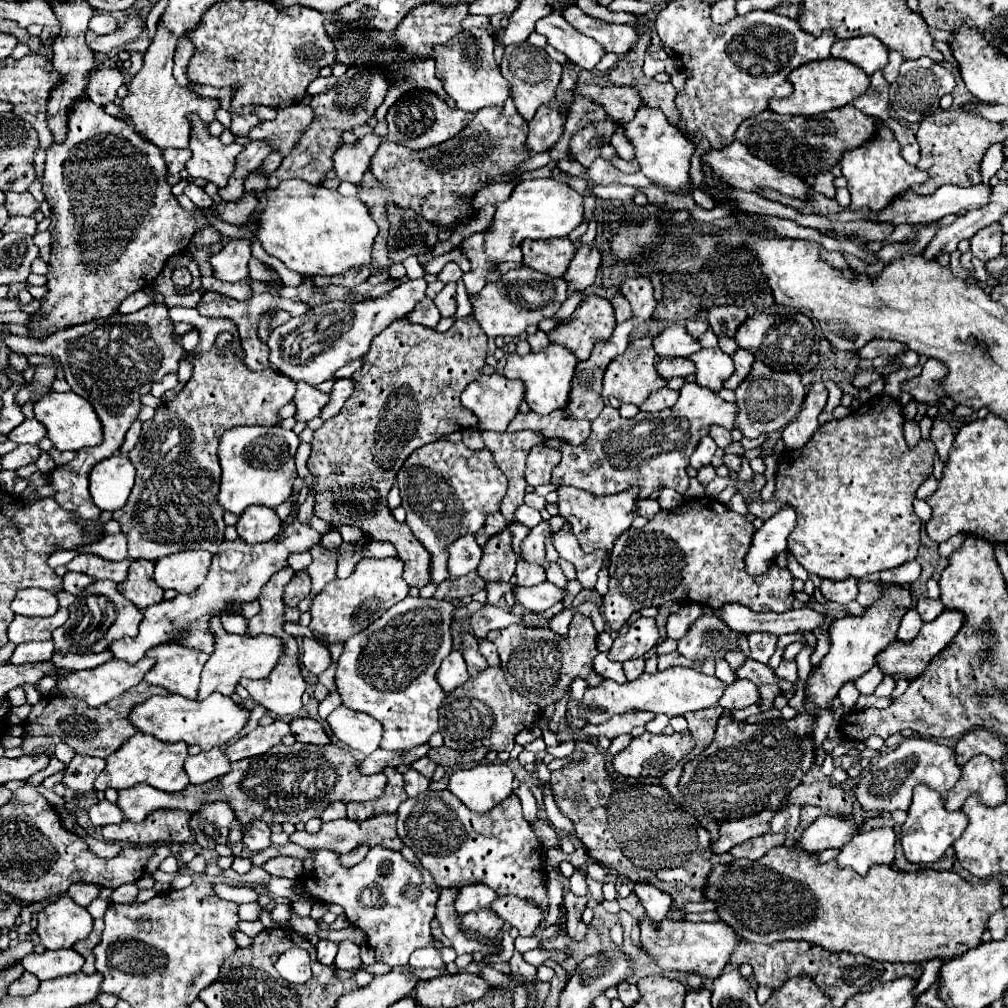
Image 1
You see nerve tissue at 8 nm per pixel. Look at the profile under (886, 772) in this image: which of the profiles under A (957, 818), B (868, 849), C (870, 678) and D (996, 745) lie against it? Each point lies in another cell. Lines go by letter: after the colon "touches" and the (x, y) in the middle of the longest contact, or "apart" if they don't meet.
A: touches (928, 787)
B: apart
C: apart
D: touches (955, 758)

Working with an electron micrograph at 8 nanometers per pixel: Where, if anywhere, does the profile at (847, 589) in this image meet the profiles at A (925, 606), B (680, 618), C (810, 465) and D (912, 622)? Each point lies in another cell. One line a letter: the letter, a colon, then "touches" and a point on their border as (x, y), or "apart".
A: apart
B: apart
C: touches (841, 579)
D: apart

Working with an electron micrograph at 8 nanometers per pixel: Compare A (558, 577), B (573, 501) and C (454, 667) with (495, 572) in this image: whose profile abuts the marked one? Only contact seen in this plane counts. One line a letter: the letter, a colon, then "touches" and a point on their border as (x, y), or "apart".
A: apart
B: apart
C: apart

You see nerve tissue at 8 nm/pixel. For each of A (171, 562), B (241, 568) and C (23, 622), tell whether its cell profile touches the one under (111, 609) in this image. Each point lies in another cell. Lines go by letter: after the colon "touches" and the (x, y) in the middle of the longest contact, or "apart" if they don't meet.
A: apart
B: touches (129, 635)
C: touches (61, 625)

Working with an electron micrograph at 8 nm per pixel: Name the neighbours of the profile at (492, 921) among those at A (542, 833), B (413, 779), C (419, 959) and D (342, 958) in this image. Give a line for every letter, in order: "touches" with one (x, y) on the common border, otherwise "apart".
A: apart
B: apart
C: apart
D: apart

